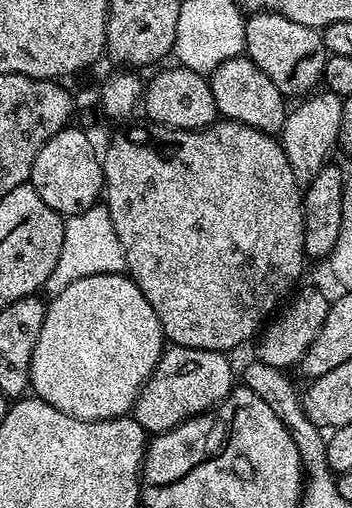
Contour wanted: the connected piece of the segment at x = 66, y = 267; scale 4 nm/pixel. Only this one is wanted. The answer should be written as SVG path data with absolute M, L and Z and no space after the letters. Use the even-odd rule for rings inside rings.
M98 203L79 215L64 220L64 239L60 252L60 261L55 270L51 271L45 284L44 292L48 296L63 291L76 279L87 278L89 275L115 274L126 270L126 256L123 255L122 243L115 234L111 223L109 209Z

